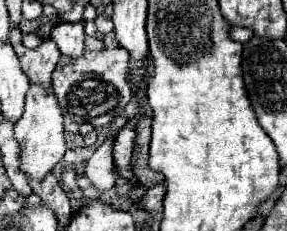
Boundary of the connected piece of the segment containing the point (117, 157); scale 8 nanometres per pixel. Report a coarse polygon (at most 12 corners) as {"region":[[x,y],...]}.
{"region":[[132,119],[114,141],[114,163],[122,177],[134,181],[130,173],[130,153],[134,143]]}

